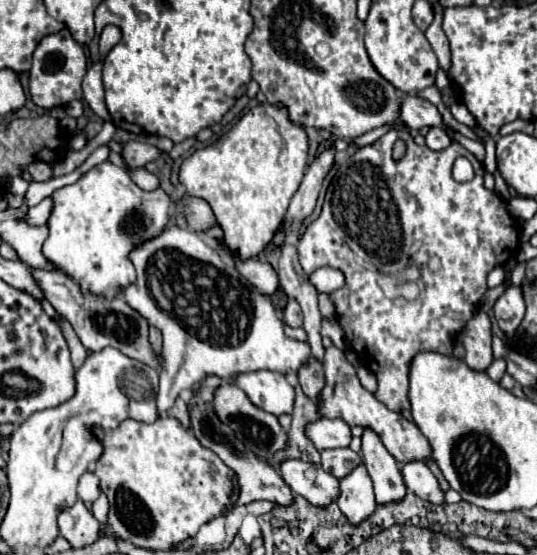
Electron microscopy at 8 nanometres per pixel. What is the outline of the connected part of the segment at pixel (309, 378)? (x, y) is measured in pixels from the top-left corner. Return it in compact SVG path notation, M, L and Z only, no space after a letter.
M310 358L308 364L304 368L300 368L298 380L300 380L300 386L306 392L306 396L318 404L318 396L322 394L322 388L326 386L322 364Z

